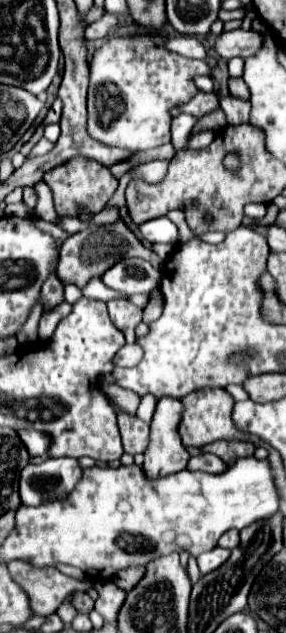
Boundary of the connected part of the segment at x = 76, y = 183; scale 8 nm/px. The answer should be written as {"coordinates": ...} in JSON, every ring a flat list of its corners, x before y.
{"coordinates":[[89,157,69,159,67,163,47,171,43,175,43,181,51,187,53,199,55,199,55,209,61,217,79,217,81,207,85,211,89,211,89,215,95,215,105,207,105,203,117,189,117,181,115,181,113,173,109,171,109,167,99,161,93,161]]}

